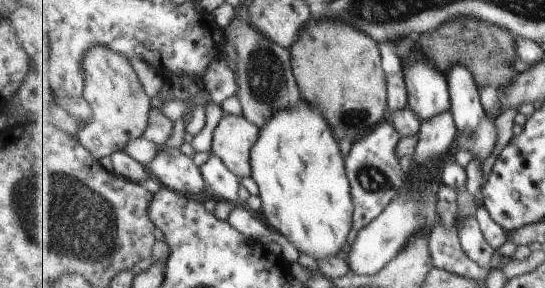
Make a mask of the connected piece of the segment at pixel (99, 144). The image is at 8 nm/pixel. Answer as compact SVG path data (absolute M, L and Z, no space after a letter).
M94 45L84 61L86 101L92 107L92 121L79 126L77 138L96 159L124 152L126 145L143 138L151 117L151 98L129 59L108 45Z

